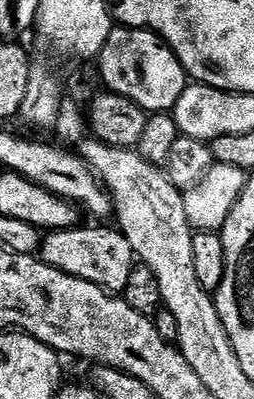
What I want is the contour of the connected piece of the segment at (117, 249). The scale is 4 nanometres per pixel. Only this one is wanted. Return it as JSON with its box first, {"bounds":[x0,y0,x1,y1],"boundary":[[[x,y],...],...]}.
{"bounds":[39,225,135,292],"boundary":[[[78,225],[65,231],[48,232],[41,240],[39,257],[47,265],[67,273],[71,277],[79,277],[83,281],[91,281],[105,291],[124,292],[135,266],[135,256],[131,249],[131,241],[127,241],[125,232],[116,226]]]}

